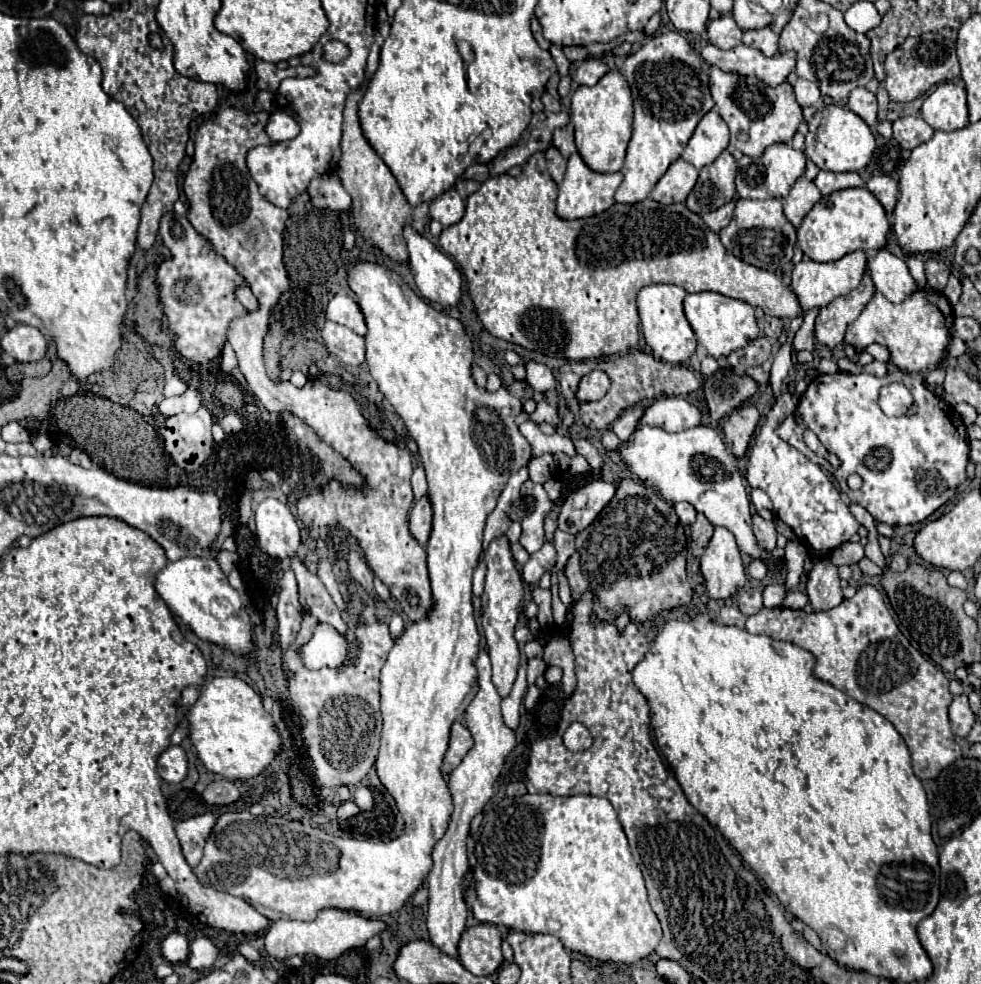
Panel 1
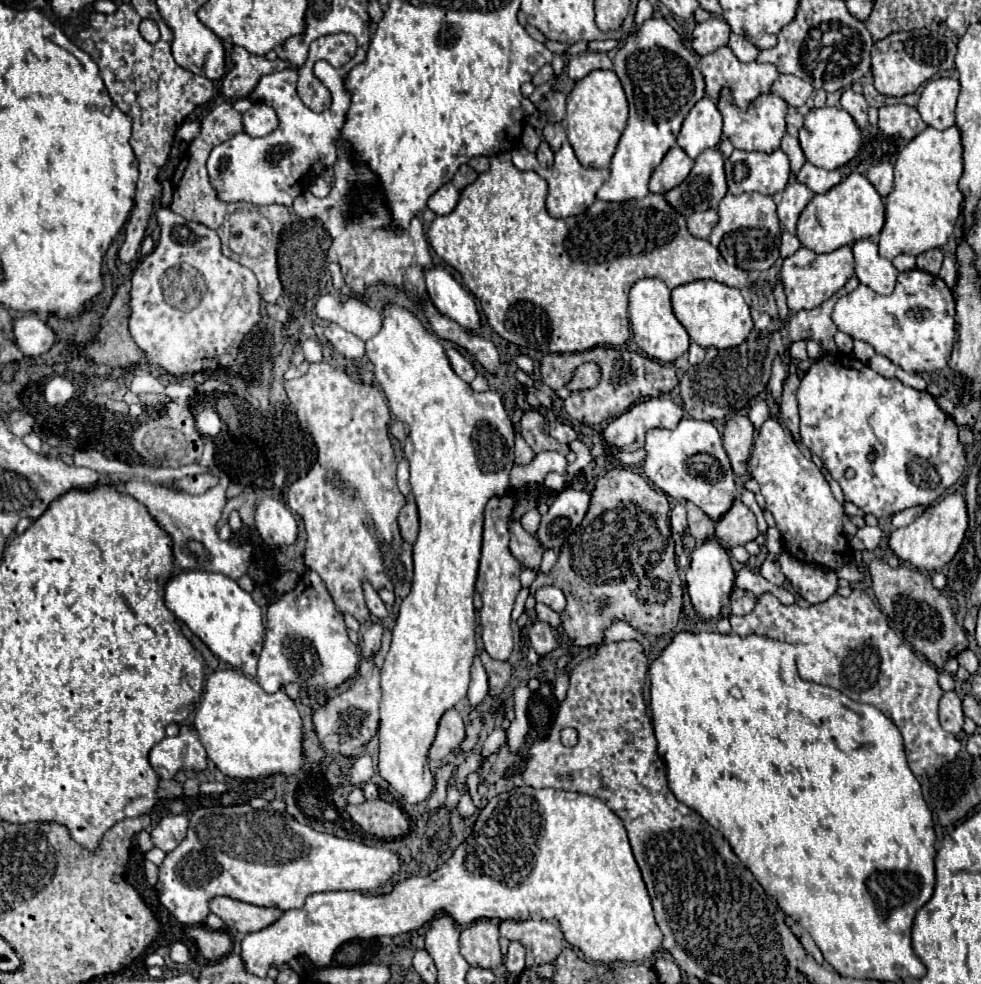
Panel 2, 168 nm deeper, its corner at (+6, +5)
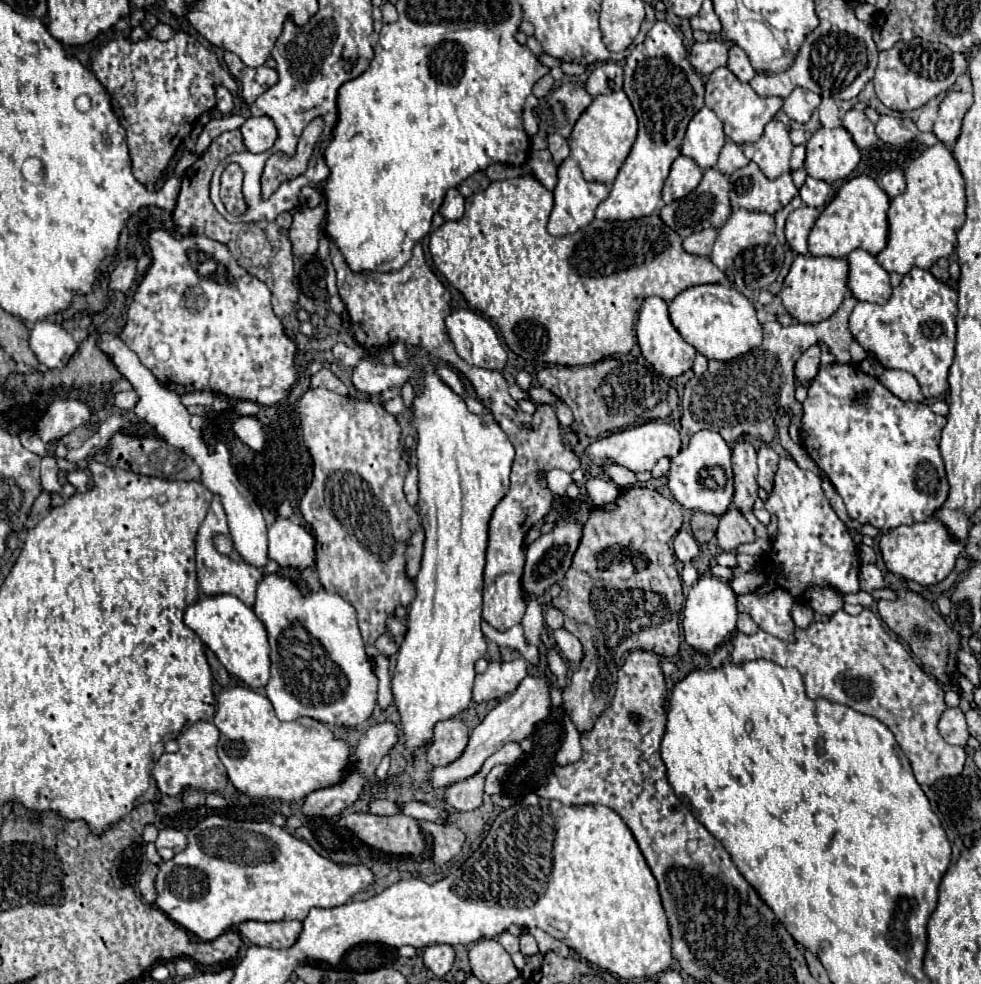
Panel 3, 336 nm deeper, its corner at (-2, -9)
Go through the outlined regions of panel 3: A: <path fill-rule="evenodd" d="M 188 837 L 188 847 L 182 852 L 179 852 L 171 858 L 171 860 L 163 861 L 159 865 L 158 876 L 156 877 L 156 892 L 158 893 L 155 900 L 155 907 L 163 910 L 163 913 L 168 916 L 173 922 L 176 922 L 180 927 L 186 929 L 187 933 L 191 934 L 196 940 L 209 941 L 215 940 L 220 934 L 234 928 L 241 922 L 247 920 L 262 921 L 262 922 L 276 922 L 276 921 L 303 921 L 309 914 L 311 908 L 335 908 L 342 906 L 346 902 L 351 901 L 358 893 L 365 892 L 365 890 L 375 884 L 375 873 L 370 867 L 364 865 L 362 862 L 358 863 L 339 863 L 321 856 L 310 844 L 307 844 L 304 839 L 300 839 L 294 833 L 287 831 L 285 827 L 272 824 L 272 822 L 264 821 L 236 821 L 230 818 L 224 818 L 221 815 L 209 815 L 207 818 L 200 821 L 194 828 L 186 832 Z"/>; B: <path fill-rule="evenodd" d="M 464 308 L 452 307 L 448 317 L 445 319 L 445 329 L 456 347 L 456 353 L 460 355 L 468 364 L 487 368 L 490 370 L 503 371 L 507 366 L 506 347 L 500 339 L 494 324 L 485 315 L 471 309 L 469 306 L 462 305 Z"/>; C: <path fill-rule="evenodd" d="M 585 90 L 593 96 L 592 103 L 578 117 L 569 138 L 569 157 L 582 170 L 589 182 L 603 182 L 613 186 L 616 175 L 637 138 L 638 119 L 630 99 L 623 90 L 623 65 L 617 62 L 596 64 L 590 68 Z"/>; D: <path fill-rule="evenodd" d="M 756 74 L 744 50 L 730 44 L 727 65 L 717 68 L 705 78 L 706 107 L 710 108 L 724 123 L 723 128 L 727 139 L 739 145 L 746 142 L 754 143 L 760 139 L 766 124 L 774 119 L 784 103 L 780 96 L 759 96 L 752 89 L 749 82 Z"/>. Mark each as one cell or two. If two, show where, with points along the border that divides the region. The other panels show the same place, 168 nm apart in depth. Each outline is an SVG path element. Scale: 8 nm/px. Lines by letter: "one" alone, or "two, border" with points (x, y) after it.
A: one
B: one
C: two, border (622, 89), (600, 93), (593, 97)
D: two, border (727, 65), (739, 79), (748, 83)

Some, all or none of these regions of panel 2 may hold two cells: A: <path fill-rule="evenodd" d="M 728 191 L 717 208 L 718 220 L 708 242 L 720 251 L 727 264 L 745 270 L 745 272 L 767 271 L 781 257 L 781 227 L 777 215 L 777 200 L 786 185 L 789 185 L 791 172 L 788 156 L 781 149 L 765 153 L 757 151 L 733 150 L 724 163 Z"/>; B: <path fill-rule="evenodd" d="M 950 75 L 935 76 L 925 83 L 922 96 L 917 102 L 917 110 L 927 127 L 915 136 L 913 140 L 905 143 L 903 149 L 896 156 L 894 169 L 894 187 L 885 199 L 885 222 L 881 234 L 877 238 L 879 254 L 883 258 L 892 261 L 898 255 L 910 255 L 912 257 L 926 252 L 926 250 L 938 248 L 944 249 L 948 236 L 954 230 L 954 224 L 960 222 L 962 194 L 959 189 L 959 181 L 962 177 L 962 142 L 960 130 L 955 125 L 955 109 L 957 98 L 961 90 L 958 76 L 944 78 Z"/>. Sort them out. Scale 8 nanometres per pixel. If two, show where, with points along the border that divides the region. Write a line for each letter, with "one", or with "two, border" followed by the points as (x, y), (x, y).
A: two, border (728, 191), (734, 194), (743, 191), (759, 191), (766, 195), (772, 195), (775, 198)
B: two, border (955, 125), (945, 129), (927, 126)

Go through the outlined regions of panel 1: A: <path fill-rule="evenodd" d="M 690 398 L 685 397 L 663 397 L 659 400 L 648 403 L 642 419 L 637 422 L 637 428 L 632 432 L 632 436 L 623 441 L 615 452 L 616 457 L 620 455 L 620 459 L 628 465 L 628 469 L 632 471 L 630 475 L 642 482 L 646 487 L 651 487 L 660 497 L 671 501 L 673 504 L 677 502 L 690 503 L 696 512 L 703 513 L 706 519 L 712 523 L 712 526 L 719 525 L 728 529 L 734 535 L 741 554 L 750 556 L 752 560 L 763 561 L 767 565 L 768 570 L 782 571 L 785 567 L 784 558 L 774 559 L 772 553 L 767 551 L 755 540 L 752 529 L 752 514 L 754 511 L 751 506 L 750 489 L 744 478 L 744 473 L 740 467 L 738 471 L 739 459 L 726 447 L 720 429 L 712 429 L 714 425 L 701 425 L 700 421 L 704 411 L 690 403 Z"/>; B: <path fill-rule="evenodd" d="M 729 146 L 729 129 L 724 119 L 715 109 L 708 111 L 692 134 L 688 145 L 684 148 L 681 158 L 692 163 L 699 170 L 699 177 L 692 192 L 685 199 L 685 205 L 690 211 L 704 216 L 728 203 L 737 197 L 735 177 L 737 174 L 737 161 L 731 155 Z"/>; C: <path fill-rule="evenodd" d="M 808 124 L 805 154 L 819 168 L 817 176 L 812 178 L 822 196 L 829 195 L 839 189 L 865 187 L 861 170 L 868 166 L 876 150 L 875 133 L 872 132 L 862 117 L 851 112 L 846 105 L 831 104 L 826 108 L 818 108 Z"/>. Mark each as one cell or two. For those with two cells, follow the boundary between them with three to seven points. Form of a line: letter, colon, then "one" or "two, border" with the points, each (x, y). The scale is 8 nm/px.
A: two, border (699, 424), (678, 431), (668, 431), (649, 424), (637, 426)
B: two, border (729, 149), (725, 149), (712, 162), (699, 170)
C: two, border (819, 170), (830, 170), (832, 172), (857, 171), (859, 173)

